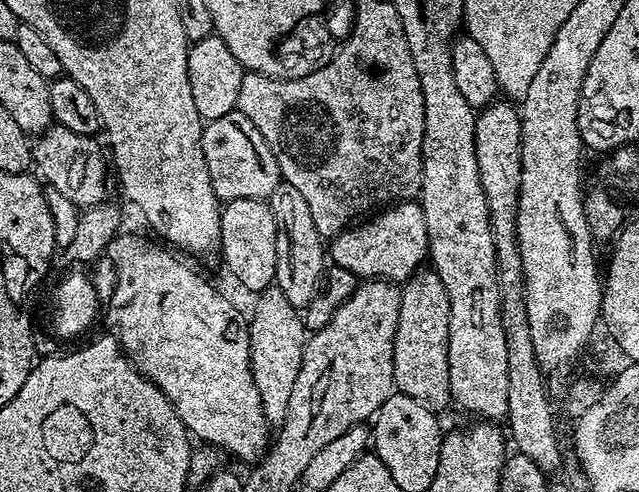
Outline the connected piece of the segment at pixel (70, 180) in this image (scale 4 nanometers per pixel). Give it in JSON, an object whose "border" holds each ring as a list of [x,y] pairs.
{"border":[[[55,123],[32,145],[32,165],[35,170],[38,168],[37,176],[47,186],[60,191],[61,195],[70,199],[82,211],[105,202],[108,197],[106,195],[108,157],[104,149],[102,154],[102,149],[96,142],[94,137],[76,135],[76,131],[68,131],[68,127]]]}

